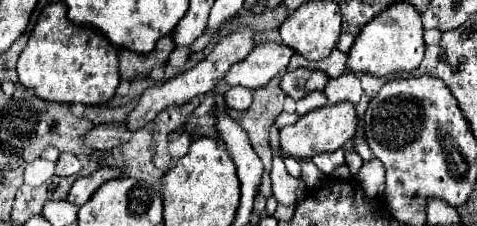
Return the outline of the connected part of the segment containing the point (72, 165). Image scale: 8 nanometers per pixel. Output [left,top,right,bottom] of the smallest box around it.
[55,153,81,177]

